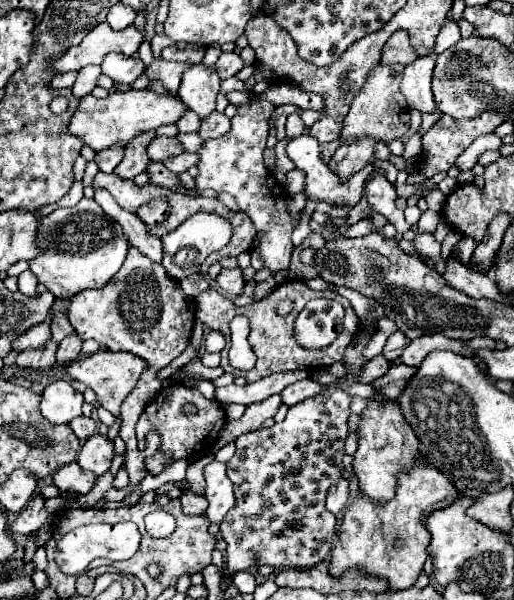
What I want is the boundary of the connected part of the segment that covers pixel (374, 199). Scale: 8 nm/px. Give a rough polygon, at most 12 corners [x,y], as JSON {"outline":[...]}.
{"outline":[[373,172],[365,186],[371,210],[383,214],[399,234],[409,230],[395,208],[395,186]]}

